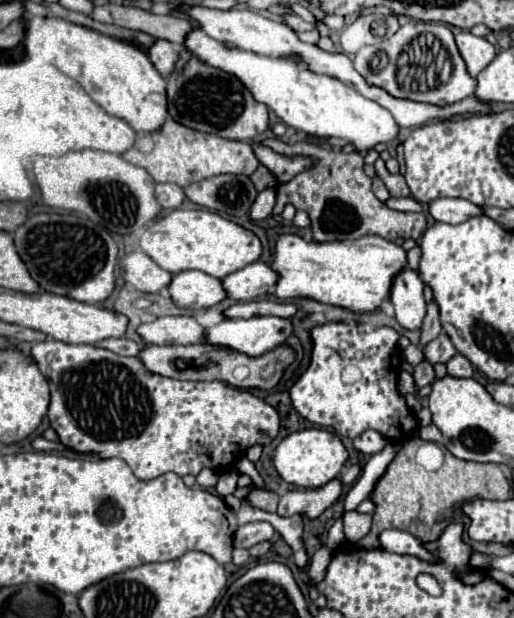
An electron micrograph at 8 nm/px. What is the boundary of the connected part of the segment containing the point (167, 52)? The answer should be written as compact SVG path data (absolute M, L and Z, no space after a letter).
M160 39L148 49L148 57L154 63L154 67L160 71L160 75L166 79L174 71L176 61L180 59L180 51L182 51L182 47Z

